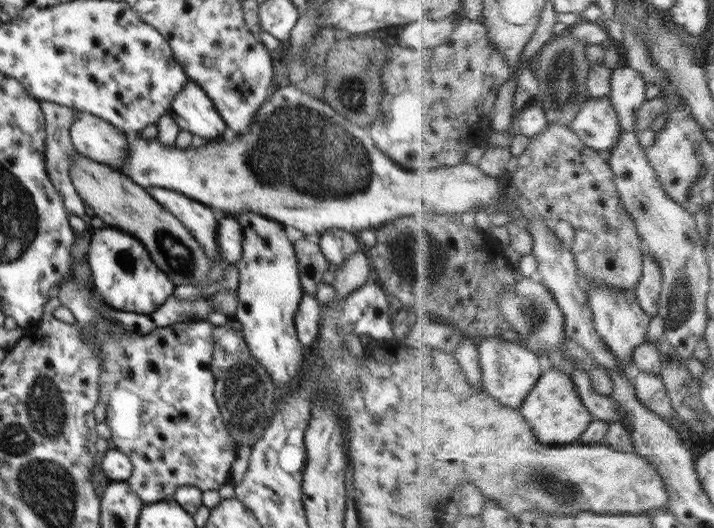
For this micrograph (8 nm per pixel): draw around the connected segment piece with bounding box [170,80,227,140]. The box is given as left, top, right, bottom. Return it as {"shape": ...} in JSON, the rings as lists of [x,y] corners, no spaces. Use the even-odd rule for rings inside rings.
{"shape":[[[192,80],[176,95],[170,113],[181,130],[207,140],[221,137],[227,127],[211,98]]]}

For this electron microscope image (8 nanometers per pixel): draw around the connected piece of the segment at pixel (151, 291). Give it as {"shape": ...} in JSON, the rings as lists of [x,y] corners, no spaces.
{"shape":[[[110,226],[95,229],[86,256],[93,278],[94,292],[106,306],[117,311],[143,315],[154,312],[173,294],[175,284],[153,260],[148,249],[131,234]]]}

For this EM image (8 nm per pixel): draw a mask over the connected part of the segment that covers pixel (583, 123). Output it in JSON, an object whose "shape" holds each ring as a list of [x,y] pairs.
{"shape":[[[611,96],[590,97],[573,127],[592,148],[613,152],[623,135],[623,124]]]}

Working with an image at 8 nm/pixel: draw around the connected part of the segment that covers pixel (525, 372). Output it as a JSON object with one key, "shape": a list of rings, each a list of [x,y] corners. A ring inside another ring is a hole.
{"shape":[[[501,337],[479,338],[482,367],[484,370],[485,391],[501,403],[521,409],[539,381],[543,379],[541,355],[528,345]]]}

